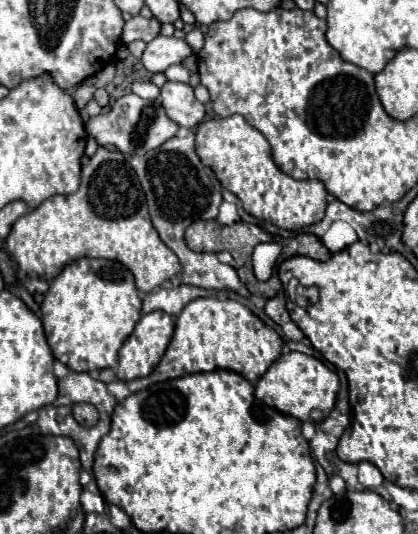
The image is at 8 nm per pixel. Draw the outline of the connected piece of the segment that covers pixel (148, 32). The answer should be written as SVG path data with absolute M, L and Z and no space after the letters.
M134 16L124 24L122 30L122 42L132 42L132 40L152 40L160 32L160 22L156 18L144 18L144 16Z

